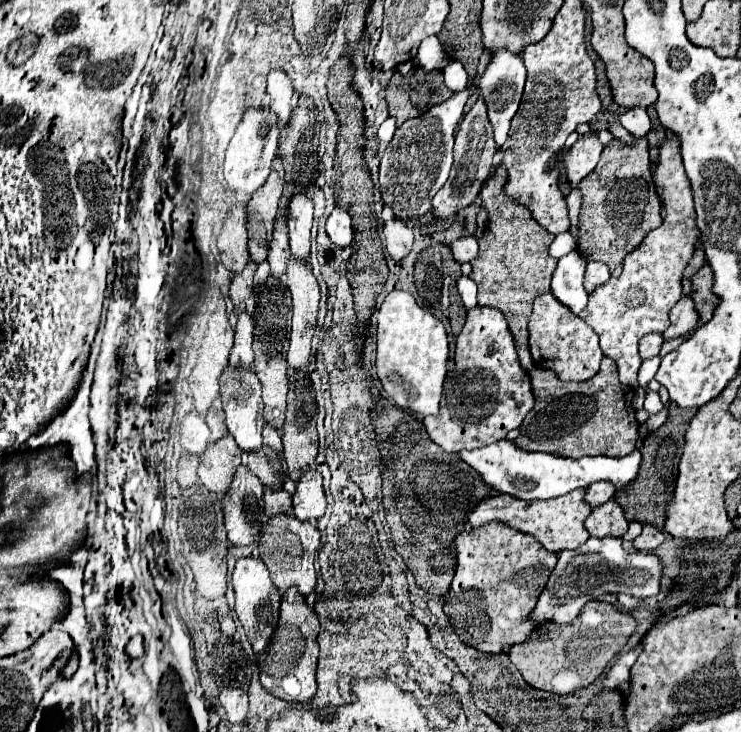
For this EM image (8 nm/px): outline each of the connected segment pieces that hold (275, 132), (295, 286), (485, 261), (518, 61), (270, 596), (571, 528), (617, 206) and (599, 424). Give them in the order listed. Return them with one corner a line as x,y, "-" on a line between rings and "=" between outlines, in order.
249,107
227,147
225,155
225,181
227,187
235,193
245,193
247,199
253,197
257,189
267,181
271,173
271,163
277,155
277,139
279,139
279,127
277,127
277,115
267,109
253,109
=
293,257
287,263
287,285
291,287
291,299
293,299
293,319
291,319
291,339
289,339
289,351
287,351
287,363
289,367
295,367
297,371
303,371
309,367
311,359
311,337
317,327
317,313
319,313
319,285
311,273
309,265
301,265
299,261
293,261
=
499,165
487,185
481,189
483,207
489,211
489,223
479,239
479,257
471,261
473,271
471,279
479,287
479,303
493,305
501,309
509,323
509,331
513,333
515,347
519,353
521,365
529,371
533,367
529,341
527,341
527,323
531,317
531,303
537,293
549,291
551,273
555,271
557,259
553,259
547,249
553,241
553,235
543,229
533,215
525,209
525,205
513,201
503,193
505,185
505,167
=
501,49
493,55
491,63
487,65
481,81
479,81
479,91
487,103
487,111
489,111
489,121
493,125
495,131
495,145
501,147
507,139
509,133
509,123
513,119
513,115
517,113
521,95
523,95
523,85
525,85
525,65
523,59
515,53
507,53
507,49
=
255,557
239,559
233,571
233,589
235,589
235,613
249,637
249,643
253,645
255,653
263,653
271,643
271,637
279,625
279,601
281,601
281,595
277,593
277,587
273,585
263,561
=
577,489
567,495
555,497
555,499
545,499
545,501
525,501
517,499
513,495
503,495
503,493
491,493
477,509
469,515
471,527
481,527
487,525
489,521
499,521
509,525
511,529
517,529
521,533
529,533
535,539
541,541
541,545
553,553
565,551
565,549
577,549
581,547
587,539
589,533
583,527
583,521
589,517
591,507
585,501
587,489
=
641,137
633,145
611,141
603,149
597,167
579,183
579,191
583,195
579,215
579,253
585,261
605,263
611,277
617,277
623,269
623,257
663,221
661,201
651,177
647,139
=
603,357
597,375
587,381
561,381
553,371
541,367
533,367
529,377
537,403
519,427
521,435
515,443
521,449
555,453
561,457
623,457
635,449
639,423
631,407
633,389
619,383
613,359

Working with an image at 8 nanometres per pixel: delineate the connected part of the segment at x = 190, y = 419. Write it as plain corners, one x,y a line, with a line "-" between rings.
191,411
181,421
179,441
181,441
181,447
189,453
193,451
193,455
201,455
203,449
209,445
209,427
197,411

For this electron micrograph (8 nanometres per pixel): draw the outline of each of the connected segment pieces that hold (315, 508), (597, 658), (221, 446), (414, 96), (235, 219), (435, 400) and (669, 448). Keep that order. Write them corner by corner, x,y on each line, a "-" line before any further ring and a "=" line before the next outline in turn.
307,469
297,481
297,493
293,497
293,515
305,523
317,523
327,509
323,491
323,477
315,469
=
589,601
585,603
579,621
575,619
567,625
543,623
535,627
523,643
511,647
509,659
529,685
565,695
591,685
627,645
635,629
637,621
629,613
619,613
613,605
603,601
=
225,435
217,443
211,443
201,455
199,479
203,485
213,491
219,499
225,497
237,467
241,465
241,449
233,441
231,435
=
417,67
407,75
395,71
387,85
385,99
389,105
389,115
397,119
397,125
403,125
407,119
419,117
433,105
447,101
451,95
453,91
443,85
439,71
425,73
=
237,205
229,211
223,229
217,237
217,247
221,253
221,261
227,271
241,273
245,265
249,263
249,251
247,251
247,211
245,207
=
391,291
377,313
377,361
375,369
383,385
385,395
403,409
411,409
423,415
437,415
439,401
443,395
443,381
447,377
447,359
449,359
449,341
443,323
433,317
429,311
417,305
411,293
=
669,405
669,417
667,421
653,433
649,433
643,441
641,447
641,467
637,477
627,485
627,489
623,489
621,493
615,493
615,501
623,507
627,521
641,521
641,523
651,523
659,529
665,527
665,507
669,503
669,499
673,497
675,491
675,483
677,483
677,465
683,453
683,435
689,427
689,421
693,419
693,415
697,413
697,409
677,409
677,405

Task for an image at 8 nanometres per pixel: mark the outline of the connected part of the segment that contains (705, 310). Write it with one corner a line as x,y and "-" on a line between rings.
709,265
701,267
701,269
695,273
691,297
693,297
695,305
697,305
699,315
701,315
699,325
707,323
707,321
713,317
713,313
715,313
715,309
717,309
717,305
719,305
719,297
713,293
713,269
711,269

